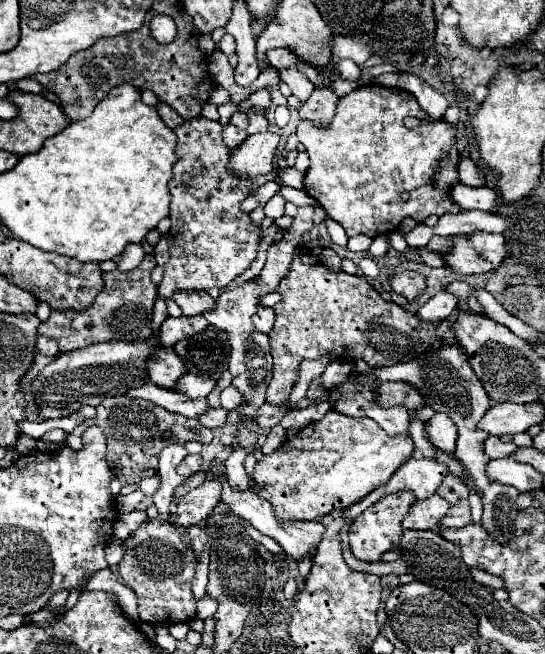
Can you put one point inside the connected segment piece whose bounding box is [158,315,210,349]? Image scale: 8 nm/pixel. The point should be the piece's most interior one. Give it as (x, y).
(173, 330)

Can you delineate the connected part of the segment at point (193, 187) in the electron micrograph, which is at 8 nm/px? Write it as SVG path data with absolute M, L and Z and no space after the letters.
M198 117L184 121L174 133L178 135L176 155L180 161L174 167L174 179L170 183L170 259L164 265L164 279L158 285L162 299L172 299L176 291L224 289L250 267L262 239L260 227L248 213L240 211L240 203L256 185L230 171L232 149L222 141L222 125Z

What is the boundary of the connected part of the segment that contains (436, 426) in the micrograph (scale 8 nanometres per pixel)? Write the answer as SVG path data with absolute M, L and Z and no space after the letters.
M436 413L428 425L428 437L434 447L452 453L456 447L456 427L446 413Z

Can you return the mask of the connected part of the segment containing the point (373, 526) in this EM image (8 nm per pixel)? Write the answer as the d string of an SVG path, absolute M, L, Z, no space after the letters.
M398 491L398 493L384 495L374 505L370 505L366 511L362 511L362 515L358 515L358 519L354 519L352 529L348 533L350 535L350 549L352 549L354 557L360 561L378 563L378 561L382 561L382 555L386 551L398 547L402 531L404 531L402 519L416 501L418 499L412 495L412 491Z

